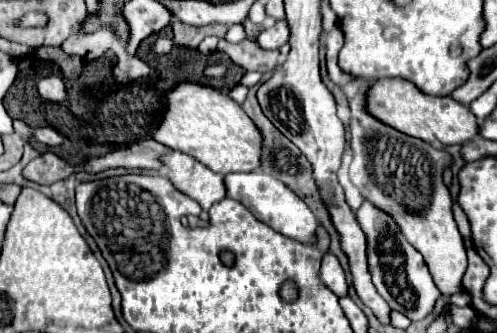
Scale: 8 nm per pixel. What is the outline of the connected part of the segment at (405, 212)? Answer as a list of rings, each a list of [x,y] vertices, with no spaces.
[[[363,82],[359,92],[349,102],[353,148],[349,178],[353,186],[361,190],[363,198],[397,220],[401,234],[405,234],[407,242],[425,258],[425,264],[441,294],[457,294],[463,290],[461,278],[467,270],[467,254],[463,236],[459,234],[451,214],[449,188],[443,184],[443,172],[453,164],[453,156],[445,150],[433,148],[429,142],[409,138],[407,134],[403,136],[391,126],[377,122],[377,118],[365,110],[365,94],[369,86],[369,82]]]

